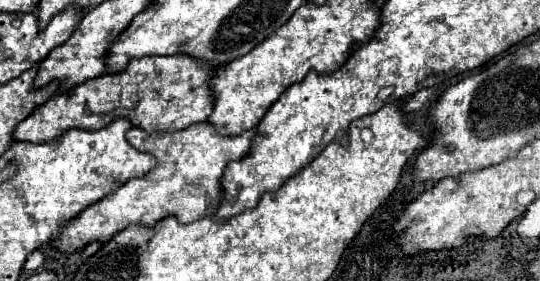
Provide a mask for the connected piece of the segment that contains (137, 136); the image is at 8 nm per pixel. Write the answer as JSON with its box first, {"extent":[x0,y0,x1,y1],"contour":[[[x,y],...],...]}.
{"extent":[55,122,255,252],"contour":[[[197,122],[177,132],[145,132],[133,126],[129,140],[141,152],[149,152],[157,158],[157,168],[141,178],[127,180],[117,192],[107,196],[109,202],[99,200],[89,206],[77,220],[65,226],[65,232],[55,240],[55,246],[63,252],[75,252],[89,242],[107,242],[119,230],[131,224],[157,224],[163,216],[177,216],[181,222],[193,222],[197,218],[213,216],[221,204],[221,178],[229,162],[241,160],[251,152],[255,130],[245,130],[239,136],[221,136],[211,122]]]}

